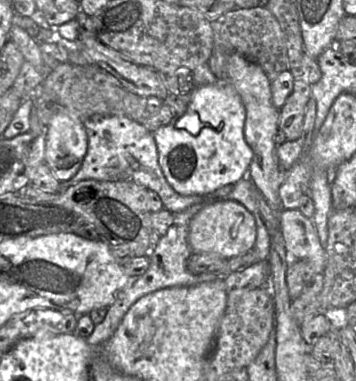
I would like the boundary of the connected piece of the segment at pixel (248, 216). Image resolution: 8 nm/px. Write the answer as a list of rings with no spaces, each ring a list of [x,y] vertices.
[[[216,200],[192,205],[197,211],[189,224],[188,242],[193,253],[211,253],[226,259],[241,256],[254,248],[256,223],[253,215],[233,200]]]

